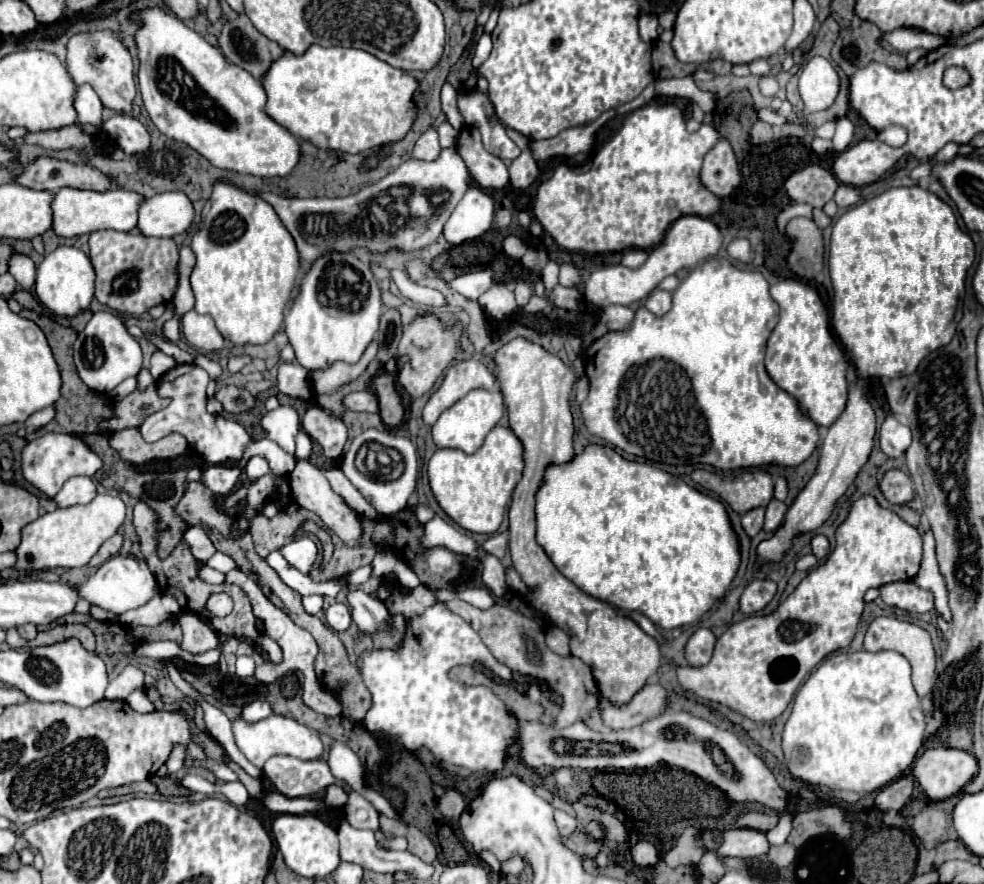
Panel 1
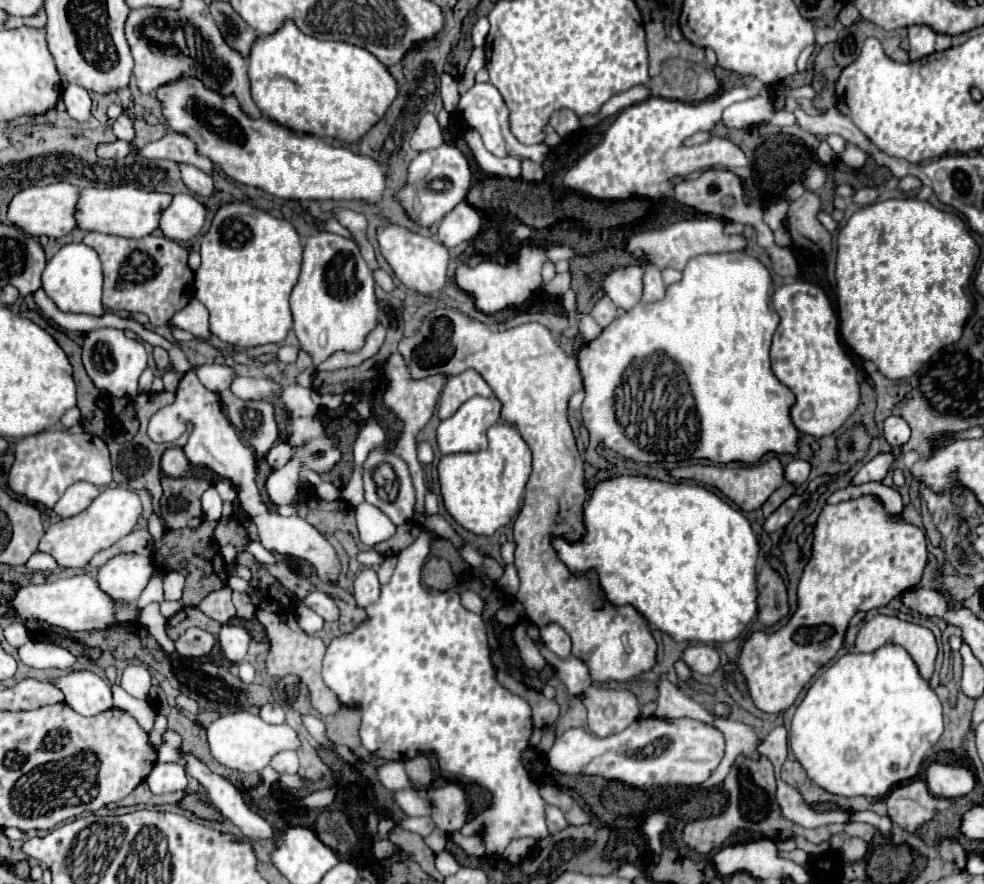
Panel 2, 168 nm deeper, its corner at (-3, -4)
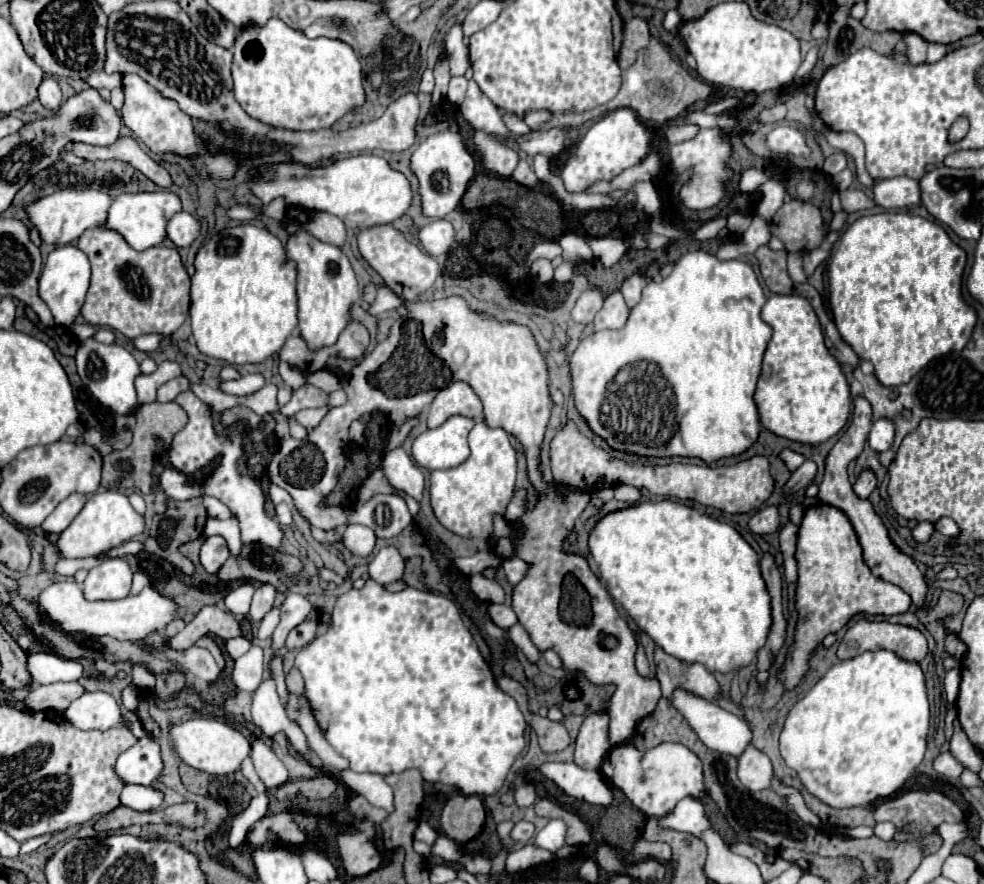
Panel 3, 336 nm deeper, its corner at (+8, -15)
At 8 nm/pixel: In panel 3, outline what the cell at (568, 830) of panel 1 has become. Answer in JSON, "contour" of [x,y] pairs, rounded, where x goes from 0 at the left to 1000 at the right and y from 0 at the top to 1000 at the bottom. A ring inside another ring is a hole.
{"contour":[[[530,928],[530,930],[526,930],[526,932],[522,932],[522,939],[520,939],[520,948],[524,950],[524,952],[539,952],[541,950],[541,946],[543,946],[543,932],[541,930],[535,930],[535,928]]]}

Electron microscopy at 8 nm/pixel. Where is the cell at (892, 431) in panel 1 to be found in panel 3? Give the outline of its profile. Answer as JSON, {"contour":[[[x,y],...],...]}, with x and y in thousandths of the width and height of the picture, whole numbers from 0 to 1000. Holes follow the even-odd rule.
{"contour":[[[900,473],[896,475],[890,475],[886,480],[886,486],[884,486],[884,493],[882,493],[882,502],[886,509],[890,511],[900,511],[904,509],[909,500],[909,480]]]}

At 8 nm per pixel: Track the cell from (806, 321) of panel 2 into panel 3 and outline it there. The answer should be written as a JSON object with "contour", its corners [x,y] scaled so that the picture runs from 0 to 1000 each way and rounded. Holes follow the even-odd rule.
{"contour":[[[787,333],[778,339],[778,344],[774,348],[774,362],[785,369],[787,378],[785,378],[785,385],[780,387],[780,394],[776,400],[774,421],[772,421],[770,441],[768,441],[772,477],[778,486],[787,489],[789,493],[795,493],[795,495],[801,495],[801,498],[807,498],[813,502],[831,505],[831,502],[839,500],[841,495],[846,495],[848,491],[852,491],[858,484],[858,480],[862,477],[864,459],[866,459],[866,448],[862,443],[862,430],[856,423],[854,412],[839,396],[831,357],[819,337]]]}

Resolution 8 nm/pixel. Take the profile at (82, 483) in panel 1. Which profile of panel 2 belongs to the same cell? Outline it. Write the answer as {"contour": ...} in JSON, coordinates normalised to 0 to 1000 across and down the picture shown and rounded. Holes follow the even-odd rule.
{"contour":[[[80,544],[76,549],[72,549],[66,560],[58,567],[58,571],[54,574],[54,578],[62,585],[62,587],[68,587],[68,585],[76,585],[80,583],[84,576],[88,576],[95,564],[101,560],[101,553],[88,544]]]}

